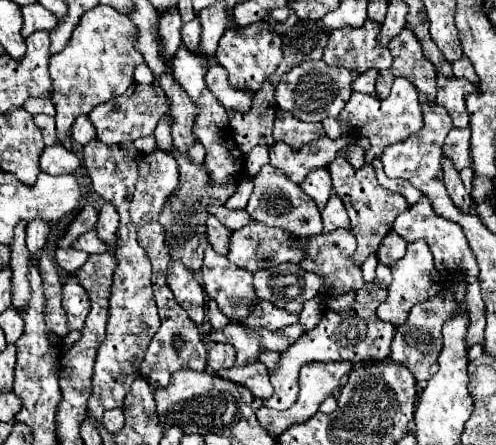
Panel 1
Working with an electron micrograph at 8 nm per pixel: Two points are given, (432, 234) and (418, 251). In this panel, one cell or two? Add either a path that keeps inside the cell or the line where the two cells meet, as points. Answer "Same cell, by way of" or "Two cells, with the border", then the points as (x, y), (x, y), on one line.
Two cells, with the border (408, 243), (424, 240), (432, 252), (436, 269), (447, 280)

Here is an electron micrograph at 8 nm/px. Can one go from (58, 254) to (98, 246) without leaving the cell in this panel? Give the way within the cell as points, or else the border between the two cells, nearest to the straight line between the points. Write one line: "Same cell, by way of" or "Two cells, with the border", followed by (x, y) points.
Two cells, with the border (72, 247), (74, 249), (77, 249), (78, 251), (87, 253), (89, 255)

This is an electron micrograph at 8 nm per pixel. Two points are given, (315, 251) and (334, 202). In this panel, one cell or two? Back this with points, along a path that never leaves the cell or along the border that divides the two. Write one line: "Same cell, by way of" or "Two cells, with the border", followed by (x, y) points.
Two cells, with the border (323, 232), (331, 233), (343, 231), (344, 229), (351, 230)

